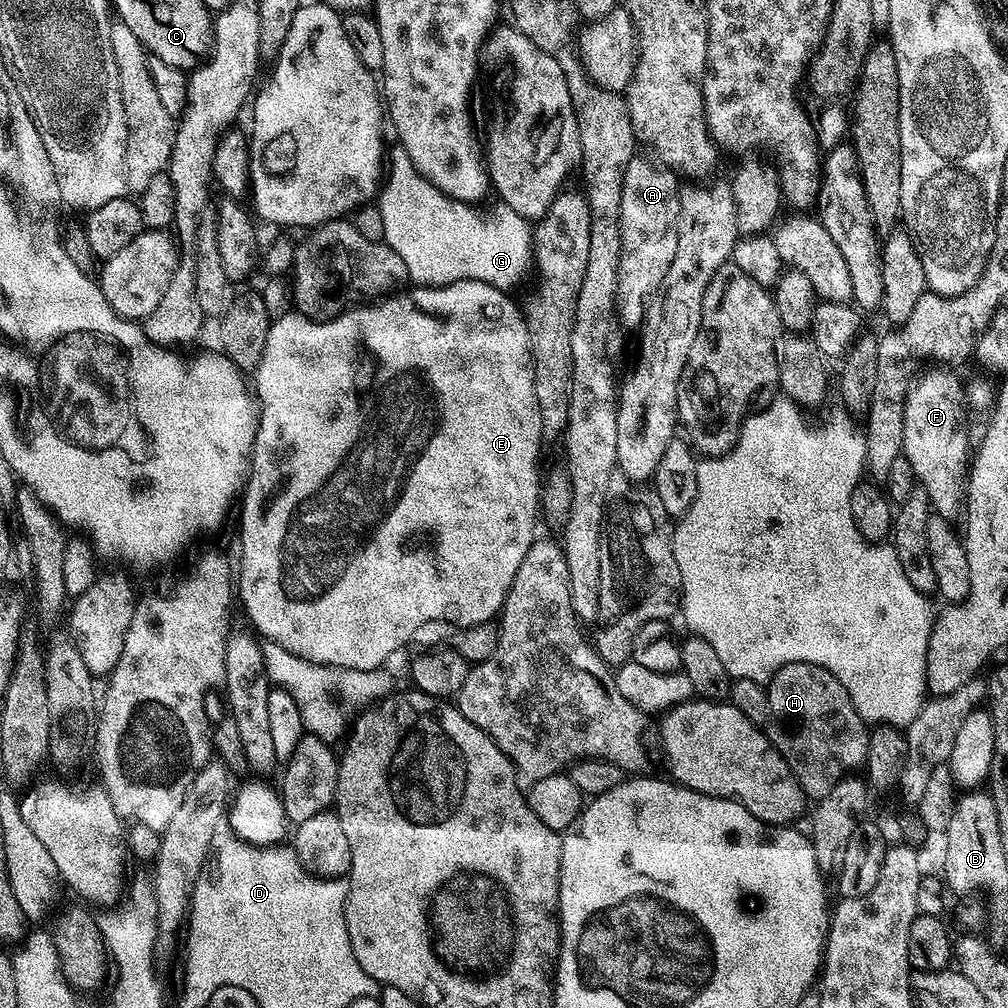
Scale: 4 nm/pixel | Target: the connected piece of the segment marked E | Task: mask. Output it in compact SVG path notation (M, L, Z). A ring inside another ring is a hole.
M462 280L444 287L412 286L410 288L409 292L397 291L387 298L380 298L375 302L365 303L363 306L353 306L330 320L310 320L307 316L299 314L289 314L280 320L273 320L270 330L266 334L266 350L262 354L262 362L256 367L254 373L254 379L256 379L254 396L258 401L260 427L256 430L256 441L252 447L250 475L247 477L246 487L242 492L244 505L240 508L238 600L239 603L240 600L244 603L244 612L248 615L249 622L253 624L251 627L265 641L271 642L283 650L288 650L290 654L297 655L298 658L308 659L312 664L374 671L378 667L387 665L389 663L387 660L423 624L428 624L431 620L448 619L452 624L460 624L456 626L461 629L473 628L475 624L489 623L504 607L504 599L514 582L514 574L518 574L518 566L522 566L522 558L526 558L526 550L530 550L533 539L537 535L536 508L538 512L542 504L542 472L539 472L536 467L540 464L540 444L543 445L546 439L543 436L543 411L538 406L538 394L536 393L536 365L532 358L532 333L525 313L524 316L520 313L519 306L508 298L510 296L505 291L492 288L482 281Z

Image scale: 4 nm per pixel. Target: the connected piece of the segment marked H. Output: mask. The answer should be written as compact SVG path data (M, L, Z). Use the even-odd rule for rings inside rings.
M794 662L777 670L766 685L768 741L790 766L805 797L818 802L838 781L855 773L867 758L869 725L854 710L854 702L830 670L810 662Z

